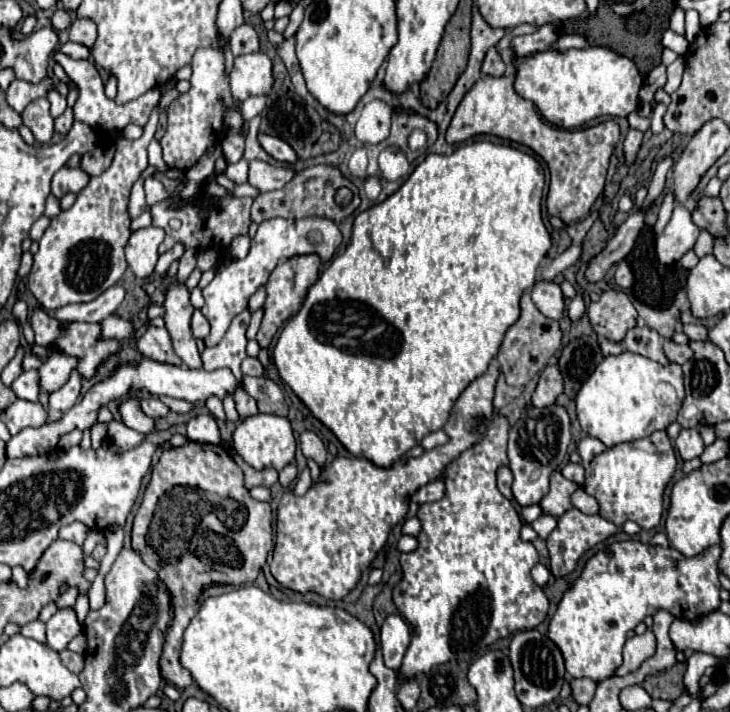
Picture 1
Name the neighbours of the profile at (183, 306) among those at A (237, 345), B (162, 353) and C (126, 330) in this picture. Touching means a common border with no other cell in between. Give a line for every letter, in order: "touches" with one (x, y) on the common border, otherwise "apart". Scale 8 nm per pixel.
A: touches (201, 360)
B: touches (173, 347)
C: apart

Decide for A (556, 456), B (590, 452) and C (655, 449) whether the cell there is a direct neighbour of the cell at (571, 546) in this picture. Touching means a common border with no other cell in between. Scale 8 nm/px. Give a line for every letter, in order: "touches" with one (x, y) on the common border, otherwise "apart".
A: apart
B: apart
C: touches (608, 520)

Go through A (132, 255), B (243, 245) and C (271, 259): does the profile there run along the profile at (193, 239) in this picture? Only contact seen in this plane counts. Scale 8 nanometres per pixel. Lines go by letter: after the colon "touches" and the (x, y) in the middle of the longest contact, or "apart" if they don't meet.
A: touches (164, 236)
B: touches (231, 245)
C: touches (226, 266)

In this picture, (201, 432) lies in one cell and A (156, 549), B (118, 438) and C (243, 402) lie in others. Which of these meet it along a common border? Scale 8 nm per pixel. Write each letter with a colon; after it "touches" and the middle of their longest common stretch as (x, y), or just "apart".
A: touches (205, 442)
B: apart
C: apart

